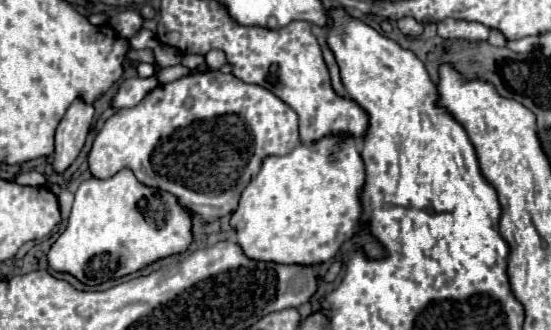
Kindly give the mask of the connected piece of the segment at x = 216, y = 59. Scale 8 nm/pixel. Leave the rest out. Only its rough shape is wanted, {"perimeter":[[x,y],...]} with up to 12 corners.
{"perimeter":[[210,50],[204,58],[210,68],[226,64],[222,50]]}

